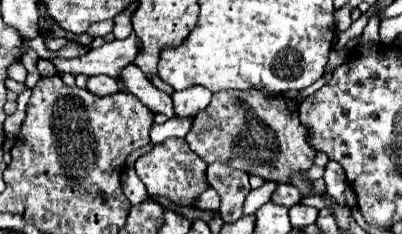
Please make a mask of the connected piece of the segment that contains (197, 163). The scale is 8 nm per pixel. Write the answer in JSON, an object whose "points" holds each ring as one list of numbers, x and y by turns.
{"points":[[166,139,136,161,136,173,146,185,148,199,166,197,180,207,194,207,198,197,210,187,206,181,206,167,208,165,190,149,190,145,186,145,184,139]]}

